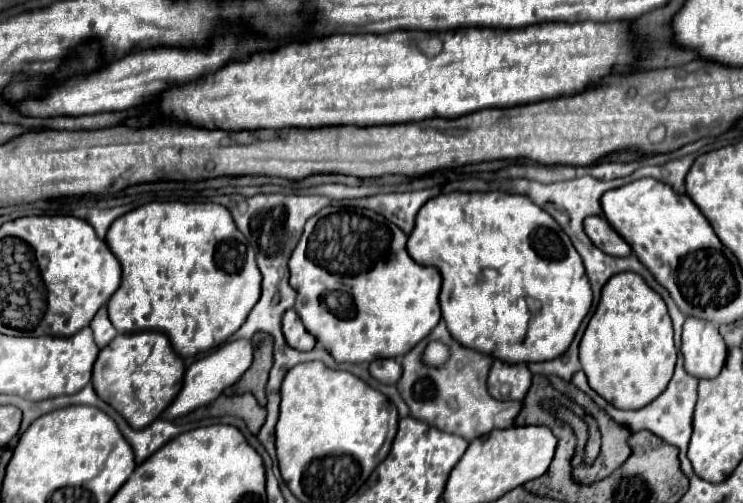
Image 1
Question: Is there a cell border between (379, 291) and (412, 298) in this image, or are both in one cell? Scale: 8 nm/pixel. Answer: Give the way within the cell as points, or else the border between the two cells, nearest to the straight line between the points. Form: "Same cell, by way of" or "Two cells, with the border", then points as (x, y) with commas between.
Same cell, by way of (396, 301)

